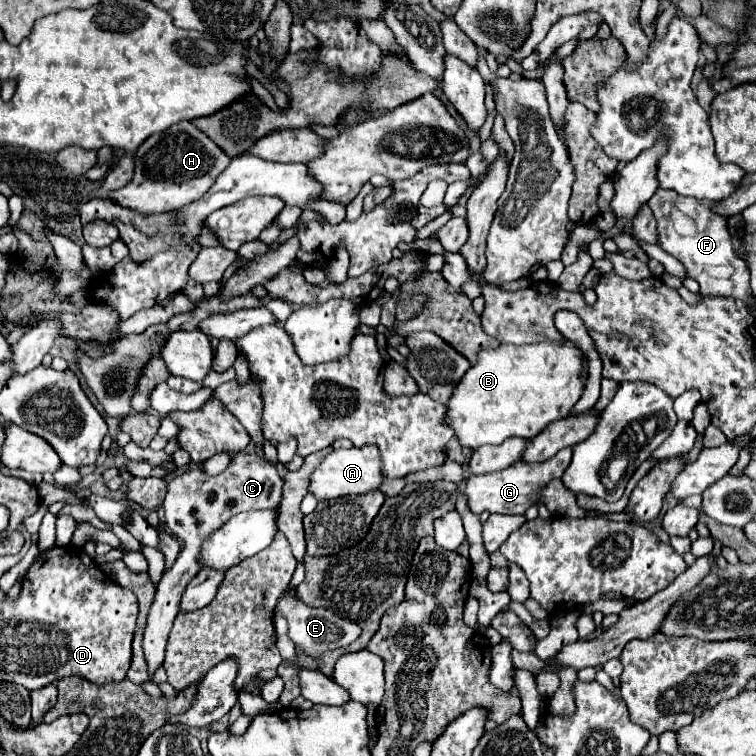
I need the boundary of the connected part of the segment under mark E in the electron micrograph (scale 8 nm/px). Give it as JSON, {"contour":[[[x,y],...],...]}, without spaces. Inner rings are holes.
{"contour":[[[295,592],[283,594],[281,602],[277,604],[277,612],[285,614],[285,618],[289,622],[289,638],[293,638],[293,642],[297,646],[301,646],[311,658],[317,658],[319,654],[323,654],[329,648],[347,646],[361,634],[361,628],[357,622],[351,622],[351,620],[339,616],[331,608],[309,608],[303,602],[295,600]]]}

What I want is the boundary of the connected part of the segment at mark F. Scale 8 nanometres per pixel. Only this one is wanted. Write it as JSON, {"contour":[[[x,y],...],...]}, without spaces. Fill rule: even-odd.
{"contour":[[[657,190],[647,202],[659,232],[659,246],[683,262],[689,278],[699,282],[701,294],[725,294],[749,302],[753,298],[749,290],[749,268],[735,254],[739,238],[733,238],[727,230],[727,218],[713,214],[713,202],[701,202],[697,198],[681,198],[671,190]]]}

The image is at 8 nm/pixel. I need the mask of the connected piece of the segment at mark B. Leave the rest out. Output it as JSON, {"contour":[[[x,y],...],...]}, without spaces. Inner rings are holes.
{"contour":[[[541,342],[535,346],[497,346],[495,350],[481,350],[477,362],[453,388],[447,402],[445,424],[453,428],[455,438],[465,448],[479,448],[483,444],[501,444],[507,438],[533,438],[549,422],[567,418],[575,402],[581,398],[587,382],[587,368],[581,350],[573,342]]]}

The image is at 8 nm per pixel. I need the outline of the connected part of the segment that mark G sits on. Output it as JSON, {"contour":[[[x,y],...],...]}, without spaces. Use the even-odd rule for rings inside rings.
{"contour":[[[565,448],[545,462],[537,462],[537,464],[529,464],[529,466],[525,466],[525,462],[515,462],[513,466],[509,466],[501,472],[469,476],[467,486],[465,486],[467,506],[473,514],[481,514],[485,510],[491,514],[525,514],[525,510],[537,502],[539,490],[543,490],[549,480],[561,478],[561,474],[569,466],[569,462],[571,462],[571,448]]]}

